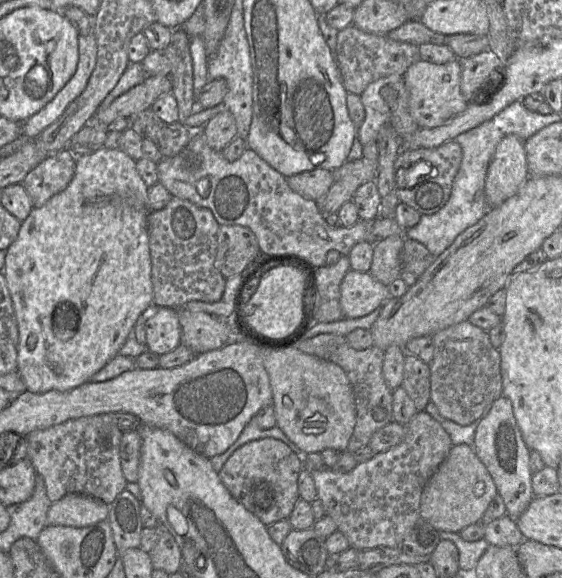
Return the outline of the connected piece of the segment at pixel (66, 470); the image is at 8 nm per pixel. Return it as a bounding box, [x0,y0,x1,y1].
[26,415,127,505]

